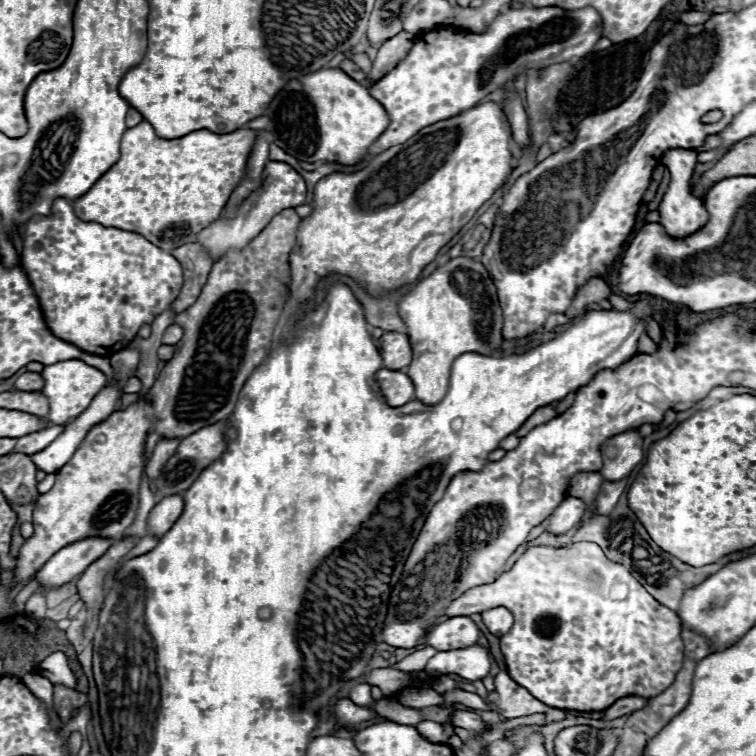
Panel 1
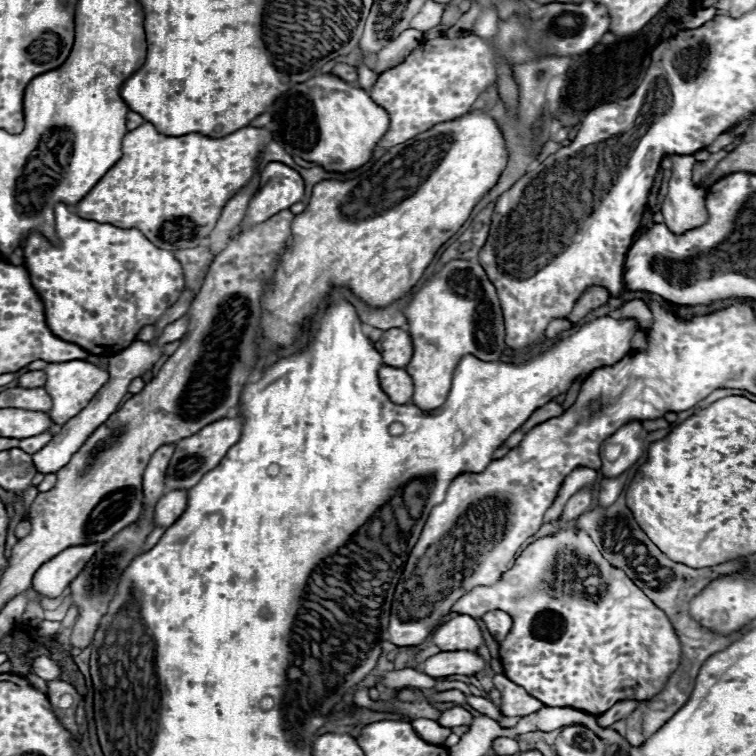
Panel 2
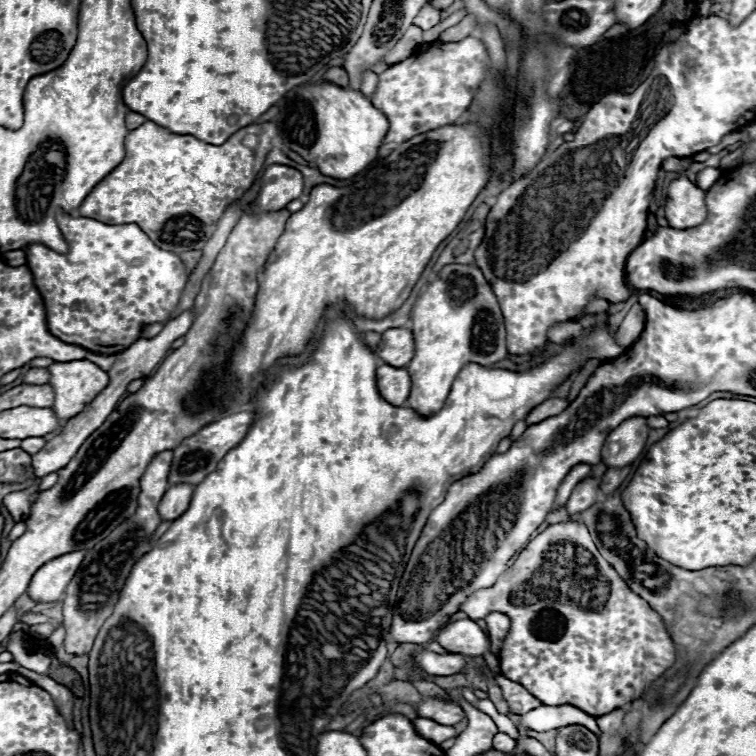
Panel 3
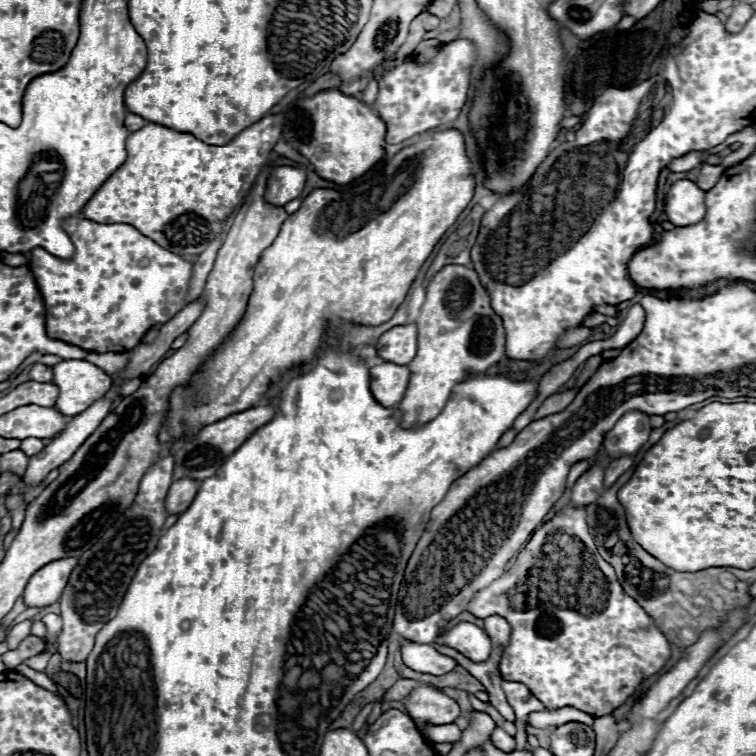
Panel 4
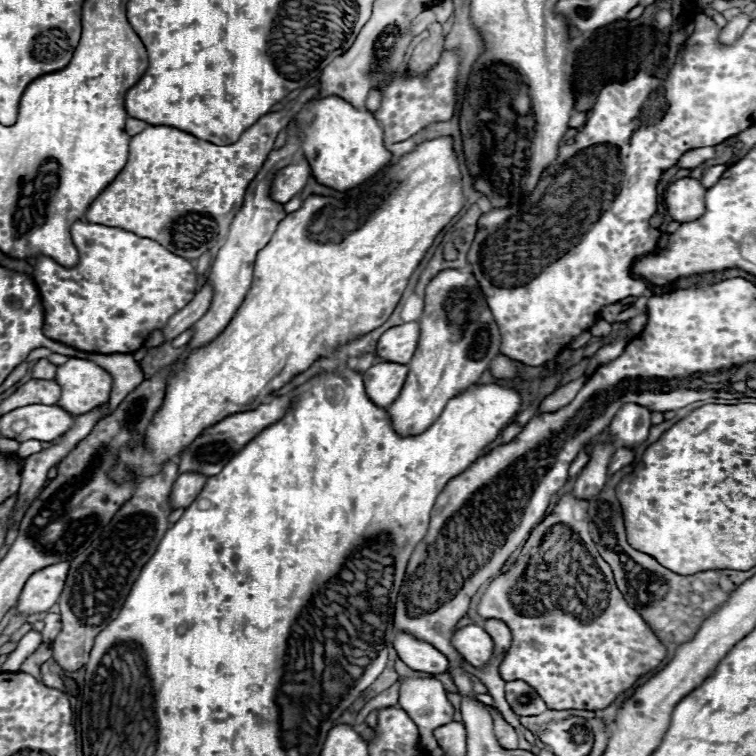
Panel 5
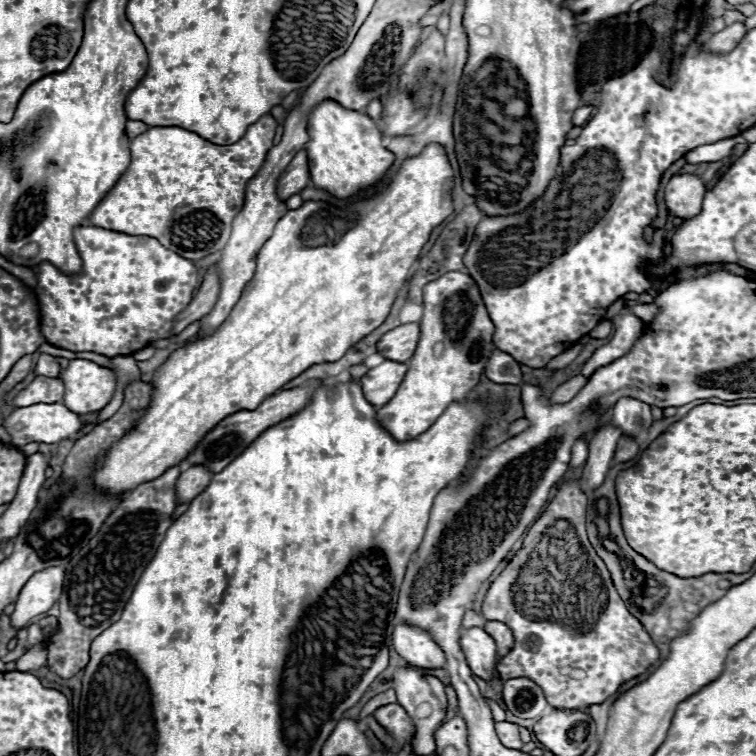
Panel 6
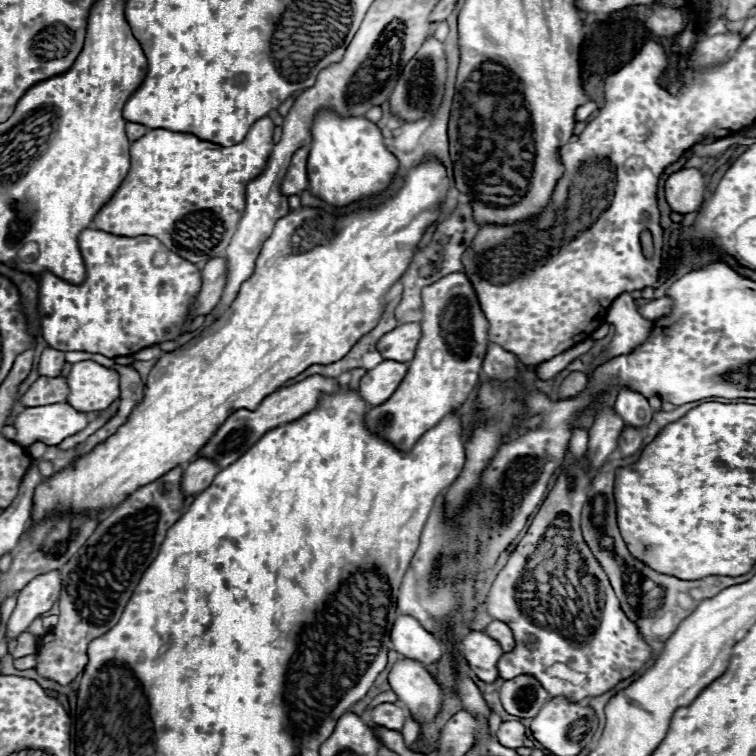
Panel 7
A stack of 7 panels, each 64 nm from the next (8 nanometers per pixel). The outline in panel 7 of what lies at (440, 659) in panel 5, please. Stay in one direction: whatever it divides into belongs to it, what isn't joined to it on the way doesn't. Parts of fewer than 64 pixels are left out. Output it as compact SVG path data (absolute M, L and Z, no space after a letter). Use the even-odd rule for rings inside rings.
M402 614L396 618L396 622L390 630L390 638L392 638L392 644L400 656L418 660L424 666L440 660L440 656L442 656L440 640L432 632L424 630L410 616Z

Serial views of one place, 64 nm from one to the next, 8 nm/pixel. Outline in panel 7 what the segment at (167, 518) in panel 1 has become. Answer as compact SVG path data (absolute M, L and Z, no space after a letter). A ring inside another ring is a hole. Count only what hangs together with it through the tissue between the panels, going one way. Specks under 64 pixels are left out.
M198 458L190 462L182 476L182 490L186 496L192 496L196 492L202 492L210 482L214 480L214 474L218 474L218 464L210 458Z

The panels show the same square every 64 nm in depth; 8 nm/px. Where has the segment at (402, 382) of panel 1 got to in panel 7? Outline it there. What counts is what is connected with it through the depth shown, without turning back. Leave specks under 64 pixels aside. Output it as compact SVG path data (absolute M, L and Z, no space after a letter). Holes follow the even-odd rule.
M384 360L374 370L366 372L366 376L360 380L362 398L366 398L372 406L386 402L400 386L402 378L406 376L406 370L408 370L408 364L404 362Z

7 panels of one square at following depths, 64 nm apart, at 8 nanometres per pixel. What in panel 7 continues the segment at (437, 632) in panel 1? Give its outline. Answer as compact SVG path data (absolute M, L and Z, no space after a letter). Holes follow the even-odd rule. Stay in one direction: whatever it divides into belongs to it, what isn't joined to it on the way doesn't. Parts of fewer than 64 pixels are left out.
M470 630L460 642L460 652L464 654L468 666L480 680L490 684L500 678L496 664L502 658L504 650L498 646L494 638L486 636L480 630Z

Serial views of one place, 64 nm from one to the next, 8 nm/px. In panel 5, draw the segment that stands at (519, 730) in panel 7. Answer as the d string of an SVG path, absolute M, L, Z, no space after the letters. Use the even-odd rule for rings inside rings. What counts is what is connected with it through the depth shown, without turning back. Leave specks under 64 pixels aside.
M490 708L490 712L494 716L494 732L496 732L496 738L498 738L500 746L508 748L508 750L516 750L518 748L518 734L516 734L516 730L504 718L500 718L492 708Z

